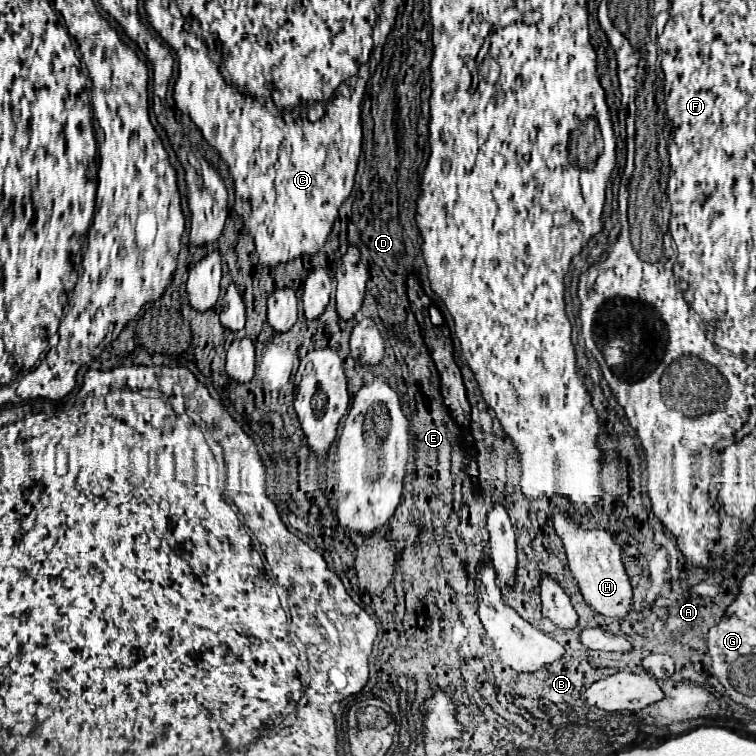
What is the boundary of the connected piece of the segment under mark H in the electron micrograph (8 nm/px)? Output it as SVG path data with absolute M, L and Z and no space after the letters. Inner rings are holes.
M558 506L552 510L552 524L564 544L570 572L576 578L580 592L584 600L588 602L588 606L604 616L624 616L632 604L632 588L624 572L622 550L610 536L610 532L604 528L592 528L592 530L580 528L568 516L568 512Z

